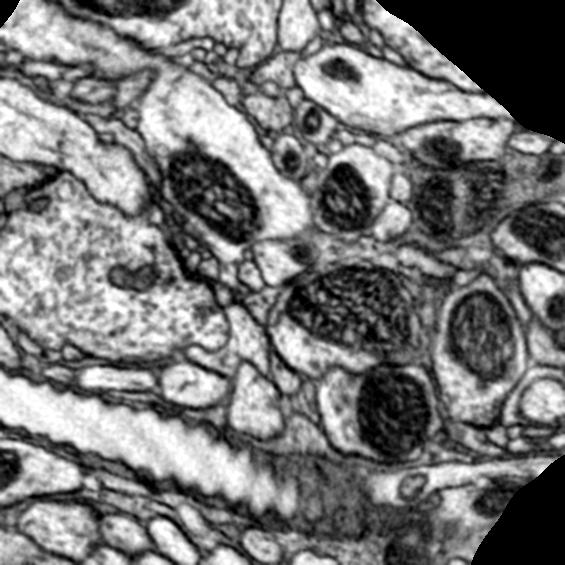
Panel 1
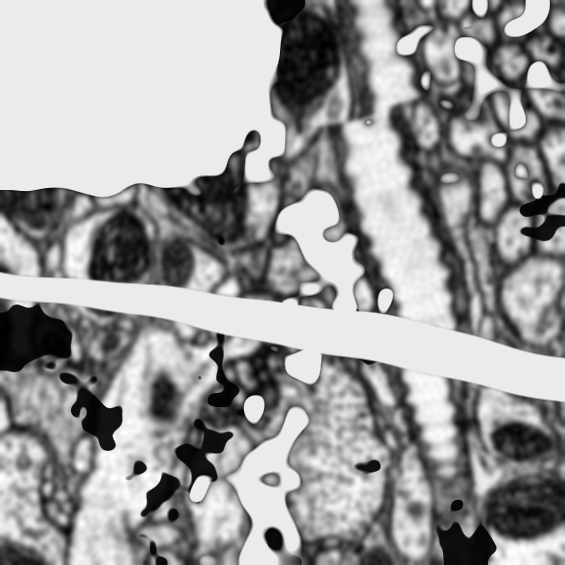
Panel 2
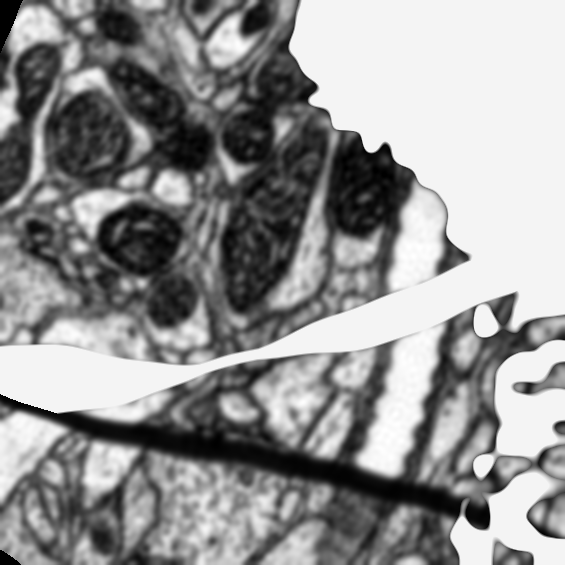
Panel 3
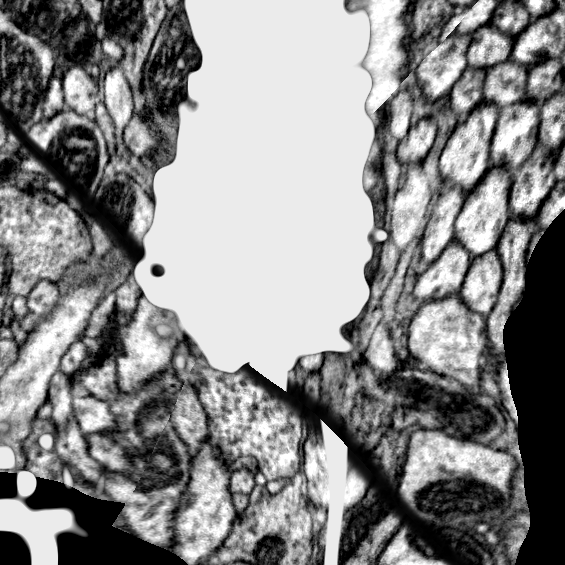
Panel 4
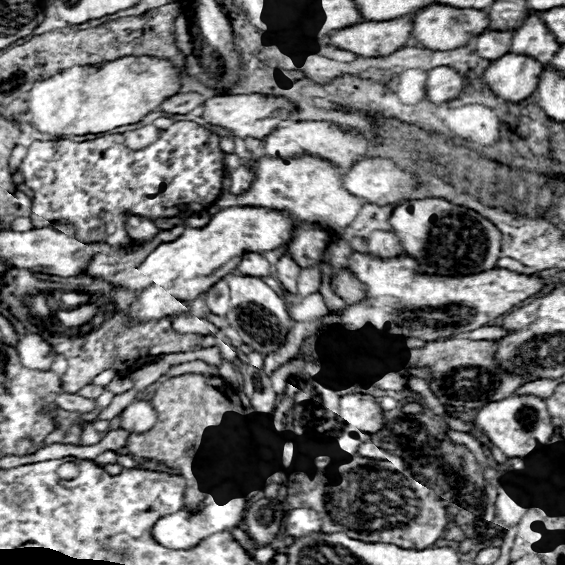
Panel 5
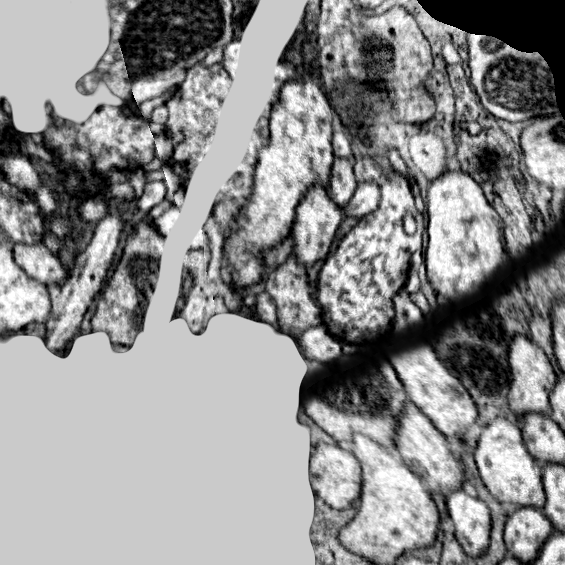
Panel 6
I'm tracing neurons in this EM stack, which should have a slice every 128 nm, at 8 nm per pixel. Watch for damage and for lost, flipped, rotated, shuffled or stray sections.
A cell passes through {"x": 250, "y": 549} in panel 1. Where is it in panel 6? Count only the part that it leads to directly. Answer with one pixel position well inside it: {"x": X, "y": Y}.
{"x": 470, "y": 515}

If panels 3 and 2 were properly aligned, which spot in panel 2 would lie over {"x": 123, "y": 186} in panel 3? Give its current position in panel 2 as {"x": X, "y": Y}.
{"x": 83, "y": 213}

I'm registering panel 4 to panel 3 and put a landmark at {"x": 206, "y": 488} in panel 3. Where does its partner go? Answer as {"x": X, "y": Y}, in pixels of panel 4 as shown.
{"x": 235, "y": 403}

